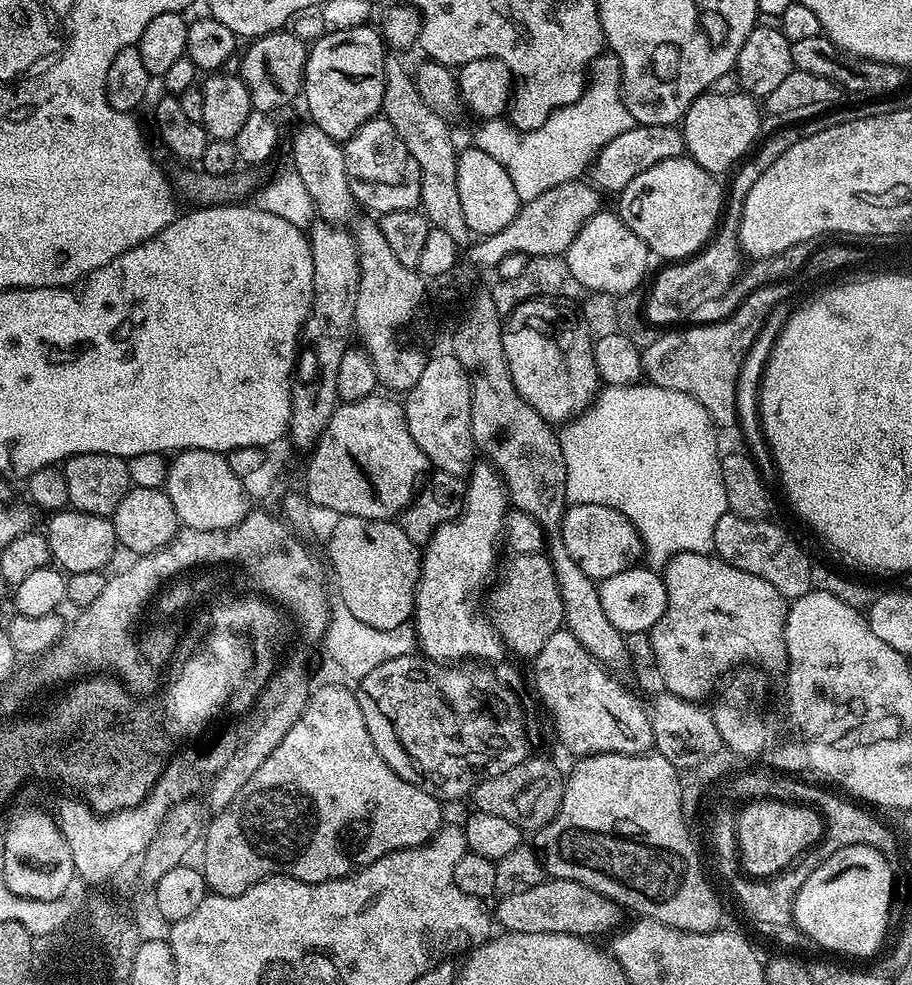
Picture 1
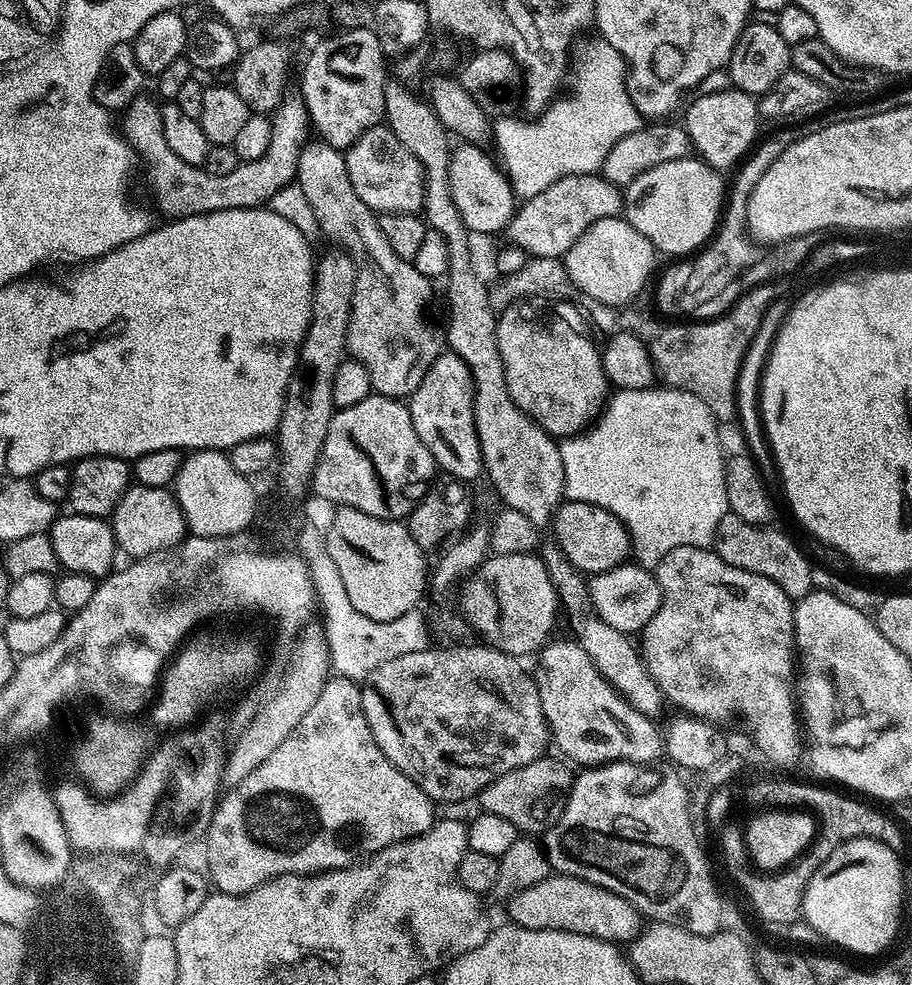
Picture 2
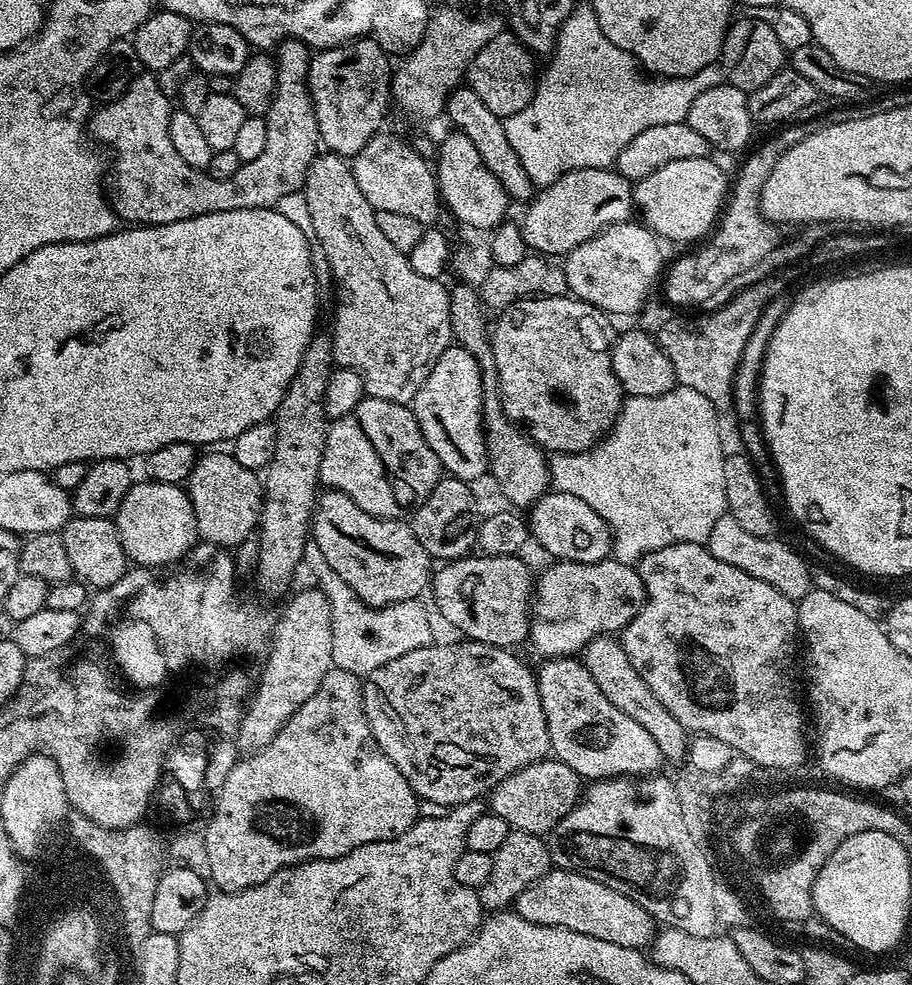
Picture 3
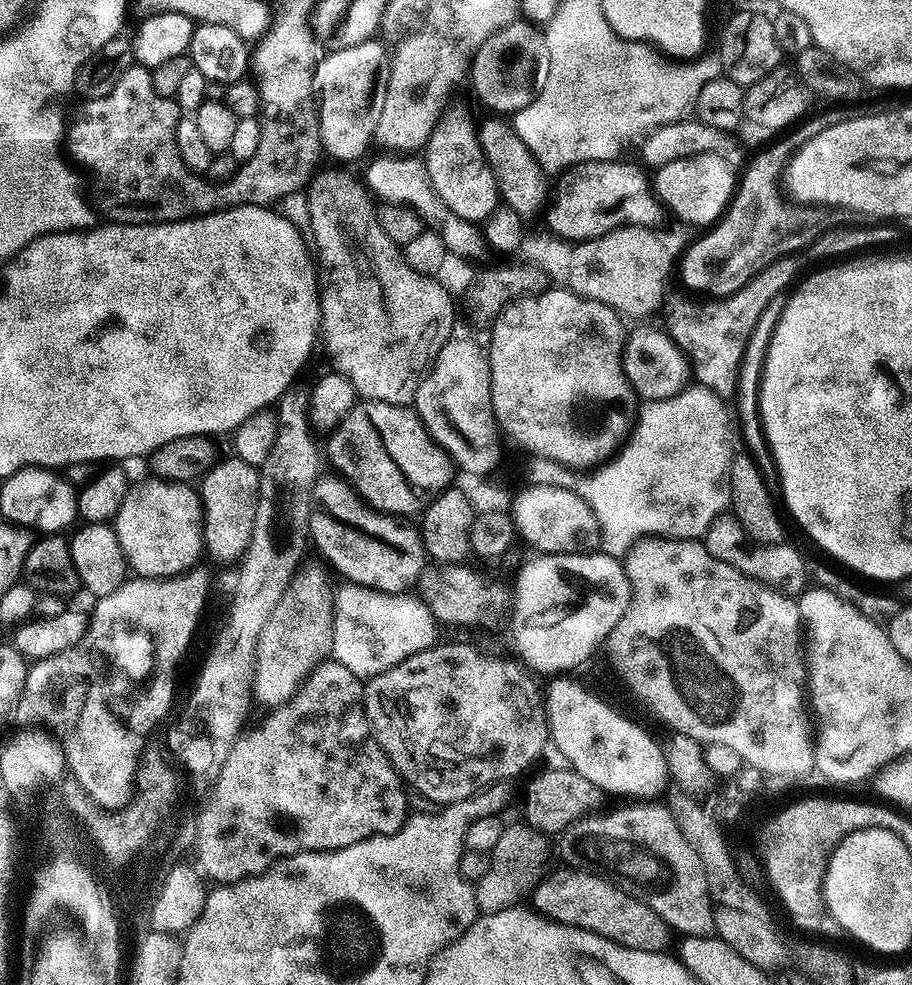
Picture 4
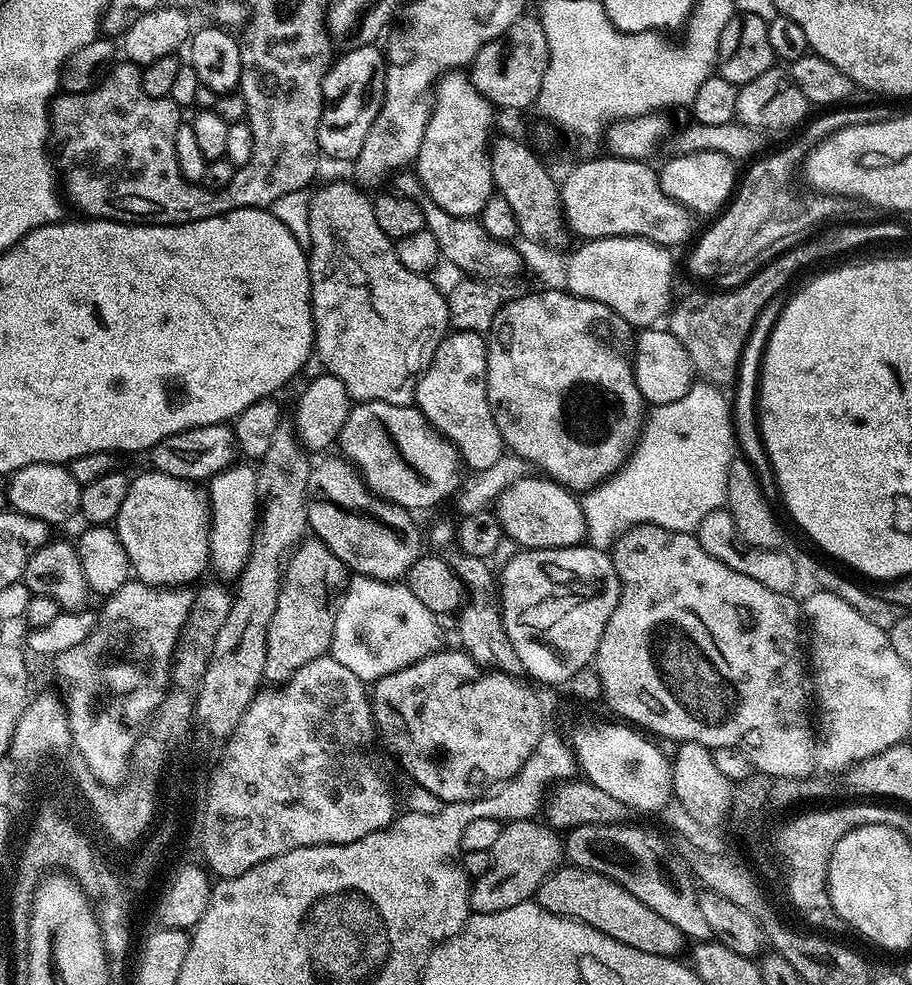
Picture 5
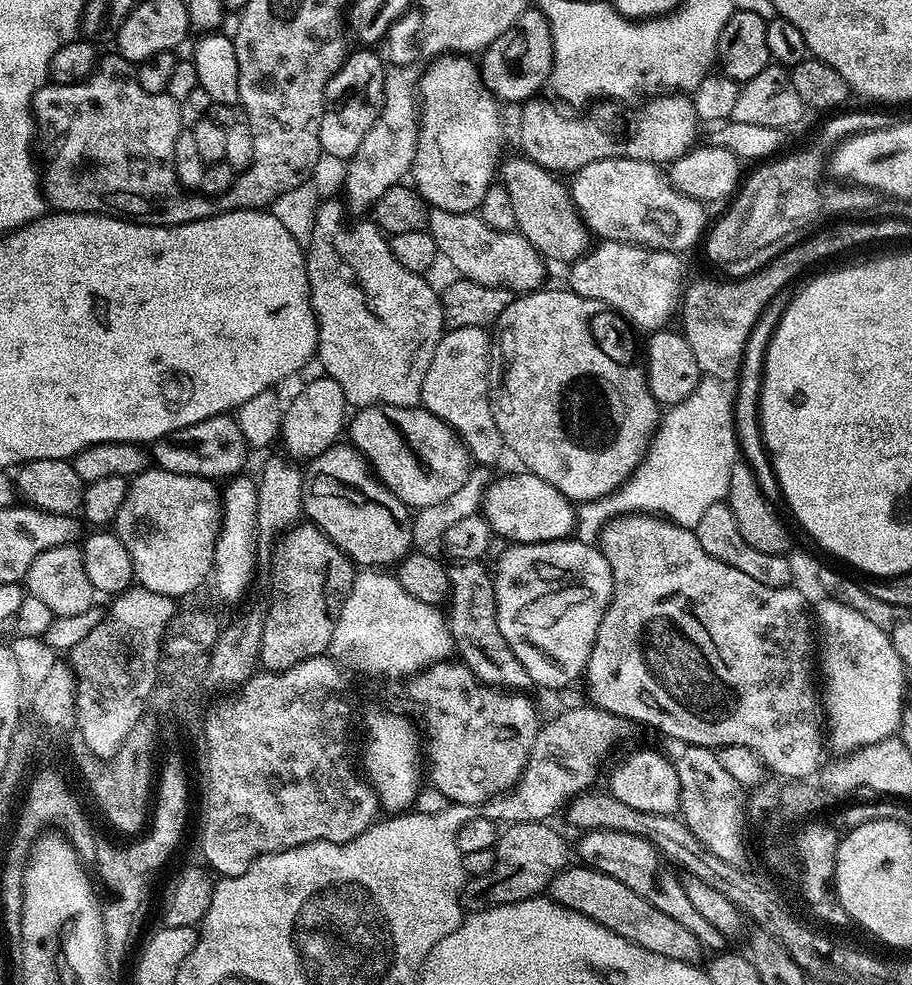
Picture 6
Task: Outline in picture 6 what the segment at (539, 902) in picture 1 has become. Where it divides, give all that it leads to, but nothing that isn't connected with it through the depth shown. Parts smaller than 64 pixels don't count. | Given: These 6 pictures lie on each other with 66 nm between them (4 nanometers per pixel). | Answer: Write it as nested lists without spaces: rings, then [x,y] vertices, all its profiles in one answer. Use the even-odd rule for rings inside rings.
[[[584,864],[569,865],[552,880],[548,887],[551,899],[559,904],[589,917],[591,920],[606,926],[611,932],[618,934],[659,957],[670,958],[671,961],[683,964],[699,965],[704,954],[703,944],[698,942],[686,926],[681,925],[674,918],[667,917],[662,910],[658,910],[644,898],[638,898],[634,890],[610,878],[596,869]]]

